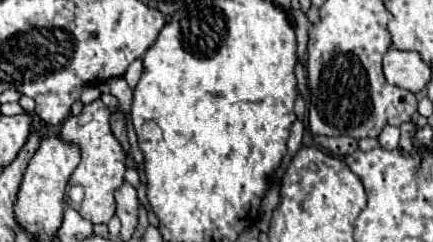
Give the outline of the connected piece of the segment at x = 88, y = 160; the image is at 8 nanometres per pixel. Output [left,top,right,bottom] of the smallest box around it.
[59,99,127,223]

